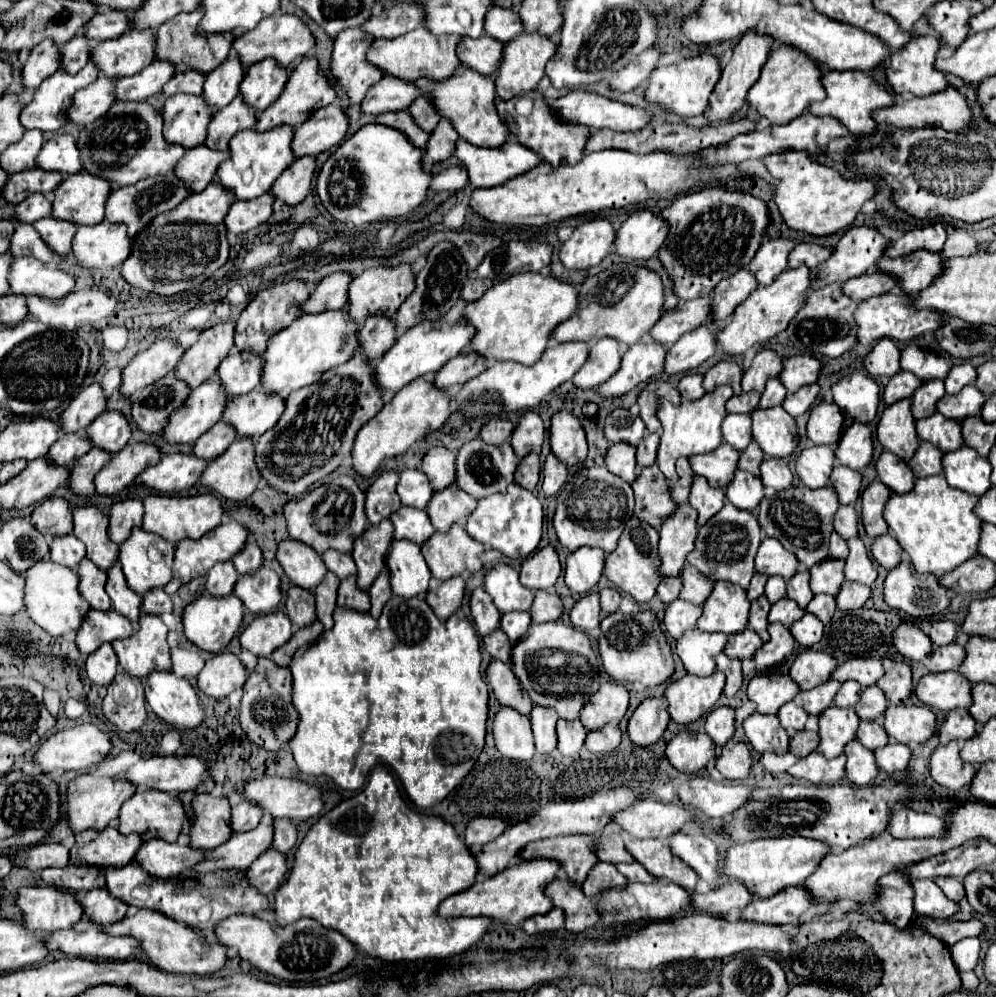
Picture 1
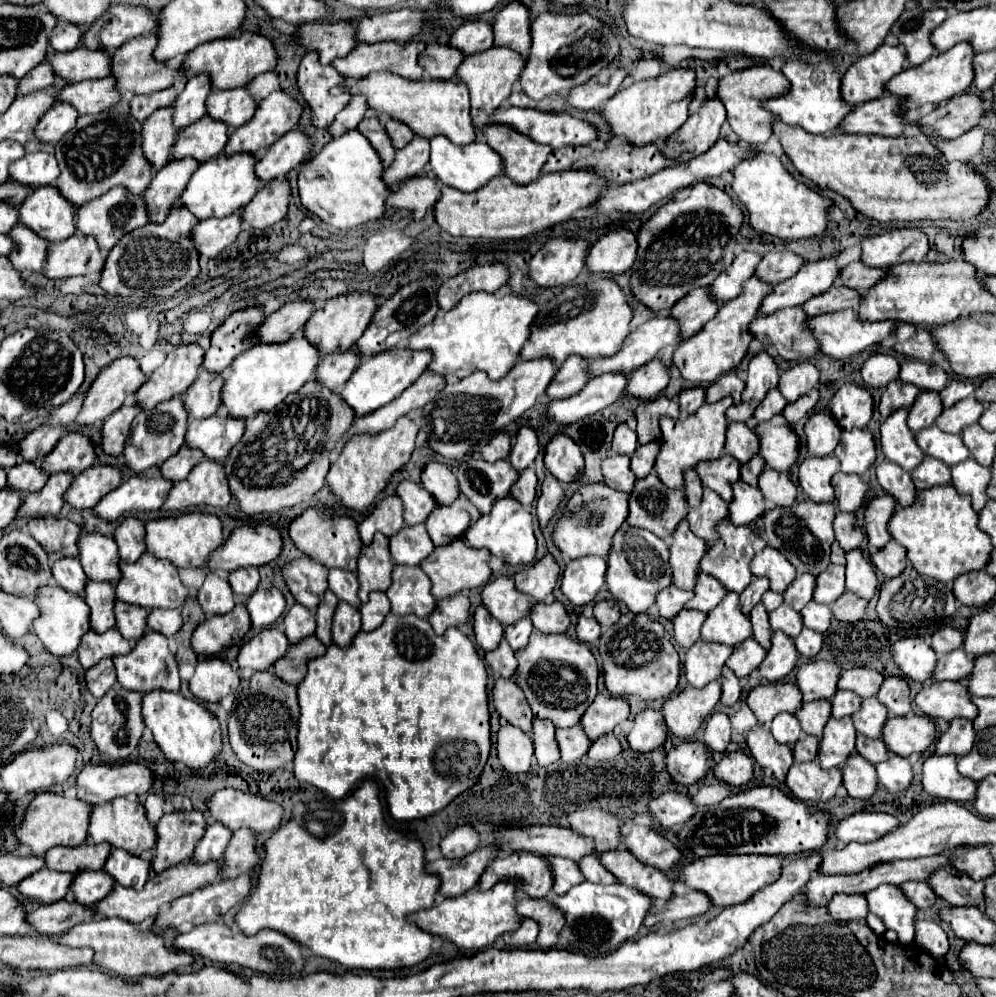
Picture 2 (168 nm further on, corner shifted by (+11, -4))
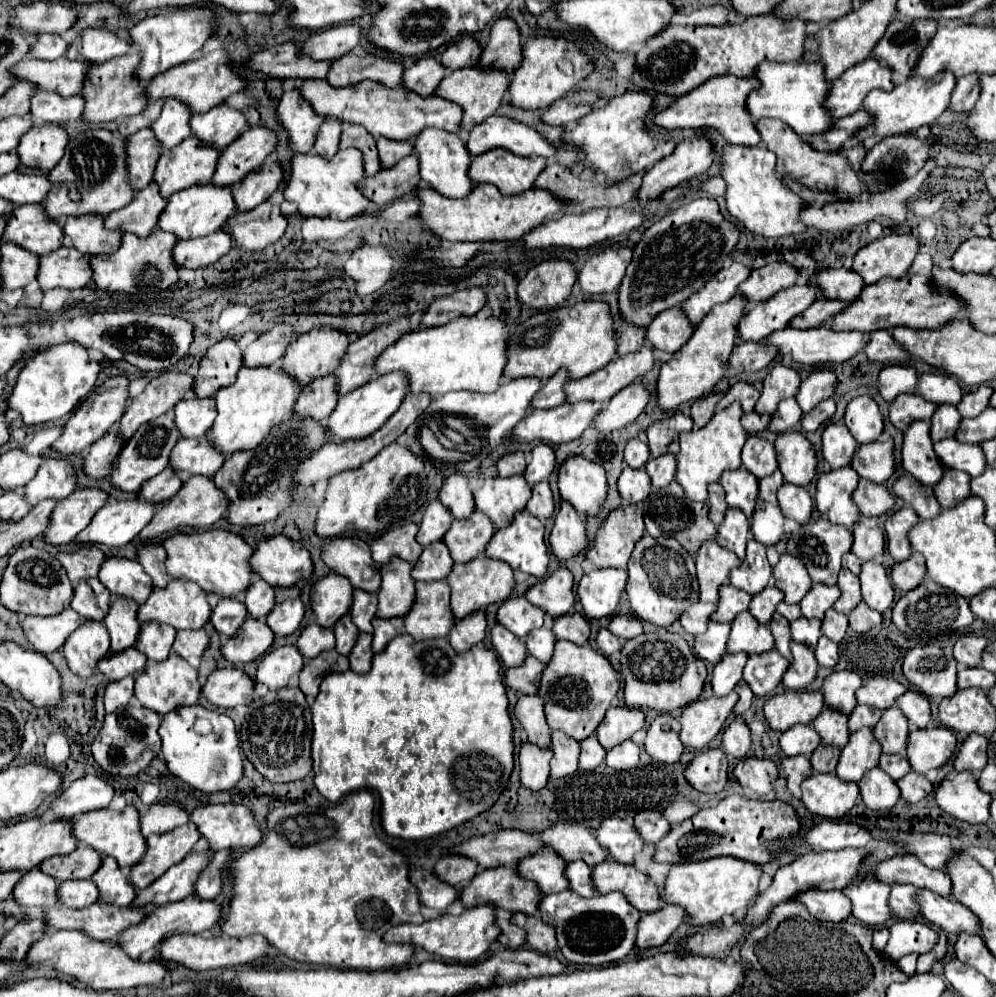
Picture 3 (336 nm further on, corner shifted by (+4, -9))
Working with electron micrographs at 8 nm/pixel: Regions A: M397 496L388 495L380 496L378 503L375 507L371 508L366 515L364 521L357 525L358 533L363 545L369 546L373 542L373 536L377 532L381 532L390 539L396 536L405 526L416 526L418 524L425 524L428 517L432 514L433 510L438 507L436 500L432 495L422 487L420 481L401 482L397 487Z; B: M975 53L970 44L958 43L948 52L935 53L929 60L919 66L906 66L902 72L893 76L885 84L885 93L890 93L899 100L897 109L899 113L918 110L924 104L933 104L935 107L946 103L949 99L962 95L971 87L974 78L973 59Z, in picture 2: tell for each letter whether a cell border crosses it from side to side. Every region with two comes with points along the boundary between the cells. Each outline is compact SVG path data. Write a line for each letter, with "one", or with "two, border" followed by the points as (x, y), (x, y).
A: two, border (396, 496), (403, 504), (402, 517), (405, 525)
B: one

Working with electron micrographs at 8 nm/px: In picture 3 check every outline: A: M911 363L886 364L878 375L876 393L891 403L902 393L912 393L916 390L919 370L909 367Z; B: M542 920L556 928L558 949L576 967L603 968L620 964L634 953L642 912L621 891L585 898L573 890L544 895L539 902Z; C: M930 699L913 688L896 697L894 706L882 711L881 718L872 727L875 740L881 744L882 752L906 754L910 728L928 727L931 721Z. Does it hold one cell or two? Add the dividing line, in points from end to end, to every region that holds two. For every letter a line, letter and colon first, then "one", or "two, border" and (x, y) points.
A: one
B: one
C: two, border (894, 706), (901, 711), (911, 726)

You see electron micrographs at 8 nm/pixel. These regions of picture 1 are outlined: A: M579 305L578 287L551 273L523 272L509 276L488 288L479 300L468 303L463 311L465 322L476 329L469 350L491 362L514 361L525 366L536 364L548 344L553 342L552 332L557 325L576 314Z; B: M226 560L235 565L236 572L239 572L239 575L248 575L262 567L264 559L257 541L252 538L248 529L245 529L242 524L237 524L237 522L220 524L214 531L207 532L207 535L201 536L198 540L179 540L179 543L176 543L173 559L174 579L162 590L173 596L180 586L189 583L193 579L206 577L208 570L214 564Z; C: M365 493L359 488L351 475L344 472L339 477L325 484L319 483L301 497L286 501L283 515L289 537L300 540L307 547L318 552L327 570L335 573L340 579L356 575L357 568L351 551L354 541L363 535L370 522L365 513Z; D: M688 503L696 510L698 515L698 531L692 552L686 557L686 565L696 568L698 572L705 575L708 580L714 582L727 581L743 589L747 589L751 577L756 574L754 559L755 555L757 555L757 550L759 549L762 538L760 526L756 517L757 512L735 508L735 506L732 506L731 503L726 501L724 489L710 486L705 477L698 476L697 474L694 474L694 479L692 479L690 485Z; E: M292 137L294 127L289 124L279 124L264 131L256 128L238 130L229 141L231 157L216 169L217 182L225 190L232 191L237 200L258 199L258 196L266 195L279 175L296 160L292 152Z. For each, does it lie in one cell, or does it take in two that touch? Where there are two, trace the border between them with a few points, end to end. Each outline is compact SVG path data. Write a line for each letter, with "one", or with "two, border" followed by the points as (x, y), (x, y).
A: one
B: two, border (251, 536), (241, 549), (229, 560)
C: two, border (350, 553), (330, 548), (320, 555)
D: two, border (726, 501), (707, 521), (698, 525)
E: one

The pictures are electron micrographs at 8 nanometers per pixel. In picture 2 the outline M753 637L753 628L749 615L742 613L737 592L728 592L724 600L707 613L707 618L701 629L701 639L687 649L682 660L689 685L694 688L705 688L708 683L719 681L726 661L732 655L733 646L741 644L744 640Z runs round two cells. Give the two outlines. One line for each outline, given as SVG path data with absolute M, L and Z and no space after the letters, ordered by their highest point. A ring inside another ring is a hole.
M728 592L724 600L707 613L701 639L733 647L753 637L749 615L742 613L737 592Z
M697 640L687 649L682 660L682 670L689 685L702 689L710 682L719 681L722 669L732 652L733 647L725 644Z

